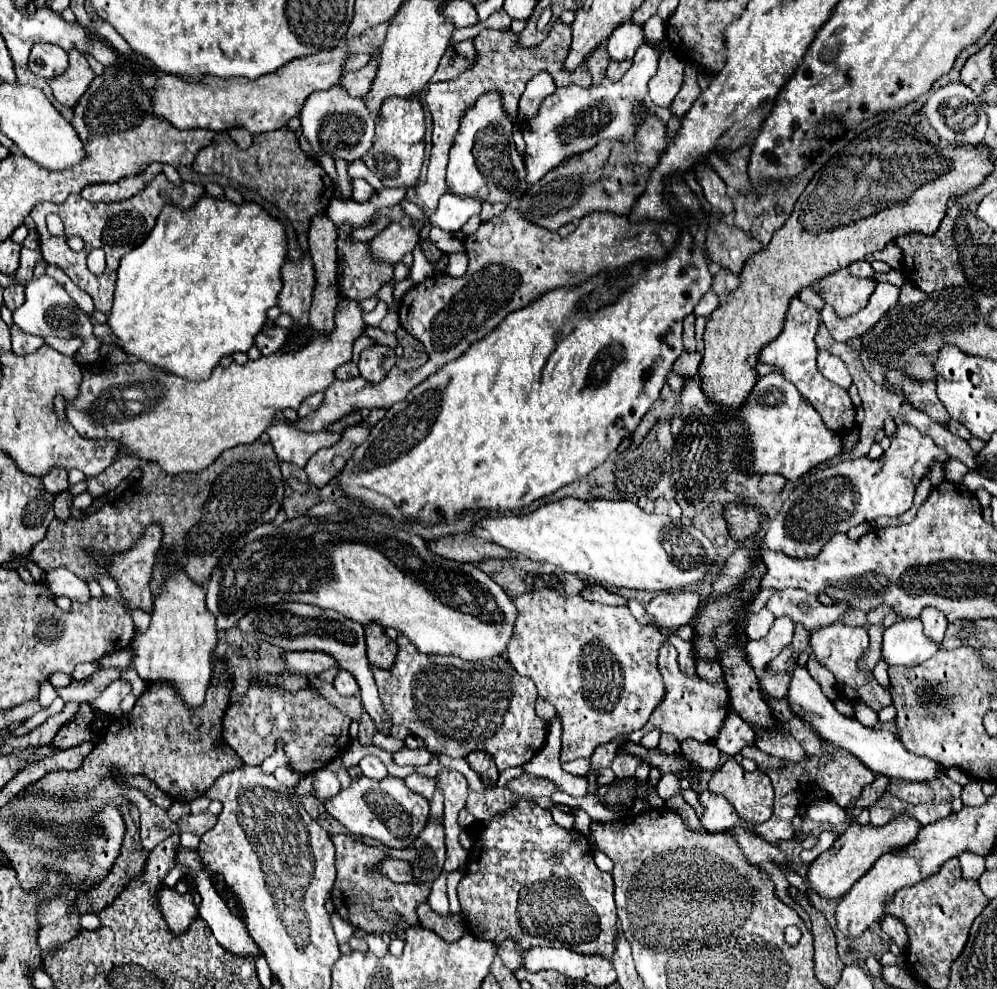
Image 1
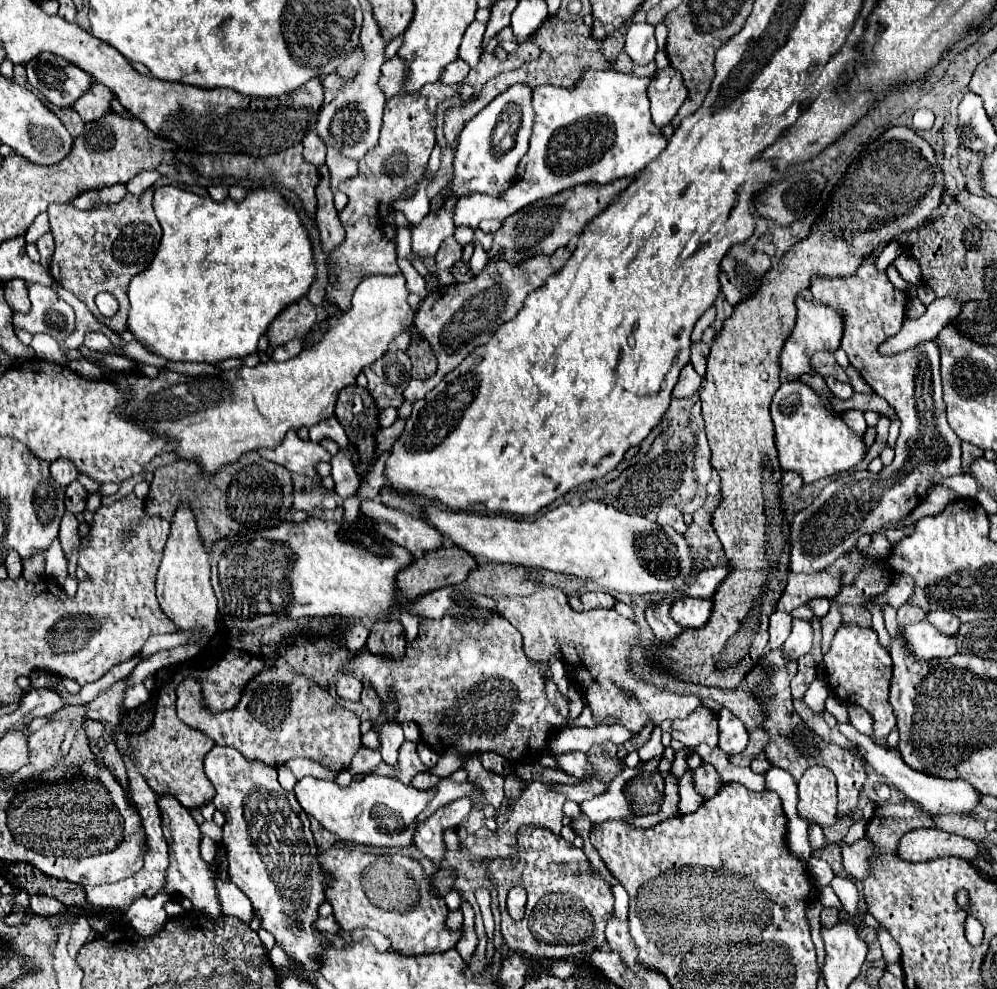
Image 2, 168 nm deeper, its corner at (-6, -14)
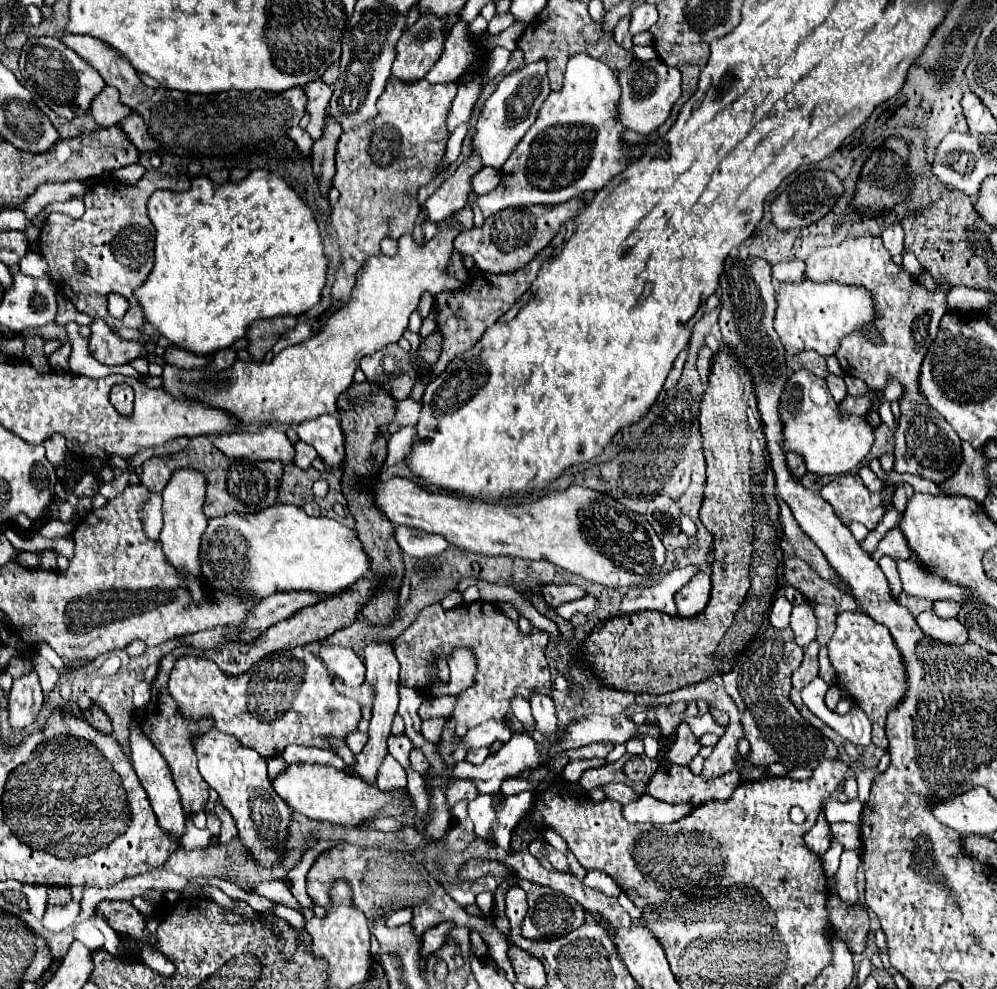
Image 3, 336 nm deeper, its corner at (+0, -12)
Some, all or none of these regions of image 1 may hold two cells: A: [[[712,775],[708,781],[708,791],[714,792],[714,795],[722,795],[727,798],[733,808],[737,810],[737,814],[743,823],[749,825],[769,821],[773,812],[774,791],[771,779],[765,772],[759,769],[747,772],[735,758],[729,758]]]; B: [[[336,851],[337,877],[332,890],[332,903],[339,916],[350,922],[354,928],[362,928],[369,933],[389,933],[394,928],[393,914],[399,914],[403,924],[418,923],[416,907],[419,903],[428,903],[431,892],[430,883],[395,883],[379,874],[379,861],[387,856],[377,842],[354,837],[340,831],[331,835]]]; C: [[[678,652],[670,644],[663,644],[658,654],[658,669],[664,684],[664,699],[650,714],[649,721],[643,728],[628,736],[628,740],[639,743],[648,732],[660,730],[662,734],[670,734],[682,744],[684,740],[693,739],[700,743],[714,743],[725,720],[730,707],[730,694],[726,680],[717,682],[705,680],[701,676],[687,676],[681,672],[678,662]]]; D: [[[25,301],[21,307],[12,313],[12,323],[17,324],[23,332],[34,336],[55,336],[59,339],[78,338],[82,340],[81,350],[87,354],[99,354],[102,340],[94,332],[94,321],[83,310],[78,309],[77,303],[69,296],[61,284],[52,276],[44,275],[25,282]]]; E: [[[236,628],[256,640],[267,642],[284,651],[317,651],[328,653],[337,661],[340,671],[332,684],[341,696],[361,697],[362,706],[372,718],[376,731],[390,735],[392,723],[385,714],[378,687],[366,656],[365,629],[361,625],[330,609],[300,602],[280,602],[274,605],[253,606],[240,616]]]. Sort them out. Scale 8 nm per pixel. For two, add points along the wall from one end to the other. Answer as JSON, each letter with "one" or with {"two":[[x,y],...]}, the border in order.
{"A":"one","B":"one","C":"one","D":"one","E":{"two":[[340,670],[345,669],[352,675],[359,688],[358,695]]}}

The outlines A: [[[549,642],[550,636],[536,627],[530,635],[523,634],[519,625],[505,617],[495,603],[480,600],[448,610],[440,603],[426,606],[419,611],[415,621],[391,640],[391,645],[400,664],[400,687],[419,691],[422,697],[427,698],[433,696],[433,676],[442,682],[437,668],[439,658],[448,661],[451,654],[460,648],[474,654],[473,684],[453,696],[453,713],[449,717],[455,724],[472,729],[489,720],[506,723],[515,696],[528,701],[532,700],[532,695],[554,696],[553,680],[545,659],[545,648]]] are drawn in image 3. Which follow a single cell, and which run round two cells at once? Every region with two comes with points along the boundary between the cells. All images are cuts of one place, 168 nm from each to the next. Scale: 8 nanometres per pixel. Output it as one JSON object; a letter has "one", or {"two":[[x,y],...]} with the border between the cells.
{"A":"one"}

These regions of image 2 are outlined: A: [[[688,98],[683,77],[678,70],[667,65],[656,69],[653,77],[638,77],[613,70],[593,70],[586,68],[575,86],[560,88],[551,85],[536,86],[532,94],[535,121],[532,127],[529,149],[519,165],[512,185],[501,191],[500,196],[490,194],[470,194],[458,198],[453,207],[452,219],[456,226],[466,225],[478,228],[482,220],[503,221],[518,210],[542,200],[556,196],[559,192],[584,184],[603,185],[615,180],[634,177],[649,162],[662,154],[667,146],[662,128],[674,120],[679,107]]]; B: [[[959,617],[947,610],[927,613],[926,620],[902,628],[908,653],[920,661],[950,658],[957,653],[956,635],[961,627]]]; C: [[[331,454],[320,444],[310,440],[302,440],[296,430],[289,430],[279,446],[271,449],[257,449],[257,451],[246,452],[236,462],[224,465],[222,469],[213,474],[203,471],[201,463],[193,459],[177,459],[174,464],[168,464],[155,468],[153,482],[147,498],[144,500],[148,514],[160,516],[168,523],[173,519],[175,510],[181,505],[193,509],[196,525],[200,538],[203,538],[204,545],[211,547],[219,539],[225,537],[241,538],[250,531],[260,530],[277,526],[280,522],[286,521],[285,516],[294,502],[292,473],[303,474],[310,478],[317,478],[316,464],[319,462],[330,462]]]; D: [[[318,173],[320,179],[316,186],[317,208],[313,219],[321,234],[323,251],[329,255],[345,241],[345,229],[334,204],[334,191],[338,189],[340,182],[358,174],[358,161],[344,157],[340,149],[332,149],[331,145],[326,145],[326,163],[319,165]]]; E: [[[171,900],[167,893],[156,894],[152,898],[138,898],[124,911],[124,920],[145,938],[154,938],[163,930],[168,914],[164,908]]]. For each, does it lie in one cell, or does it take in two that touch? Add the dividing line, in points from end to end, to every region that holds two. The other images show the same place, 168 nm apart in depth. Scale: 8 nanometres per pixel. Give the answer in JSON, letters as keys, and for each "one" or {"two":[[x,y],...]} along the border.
{"A":{"two":[[652,77],[646,85],[649,113],[651,120],[661,129]]},"B":{"two":[[926,620],[942,633],[955,636]]},"C":{"two":[[257,451],[262,457],[279,463],[291,473]]},"D":{"two":[[326,163],[330,176],[330,187],[333,191]]},"E":"one"}

